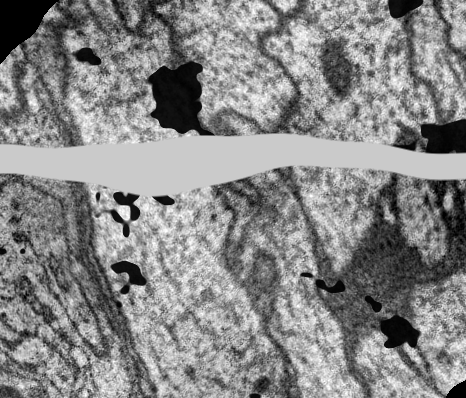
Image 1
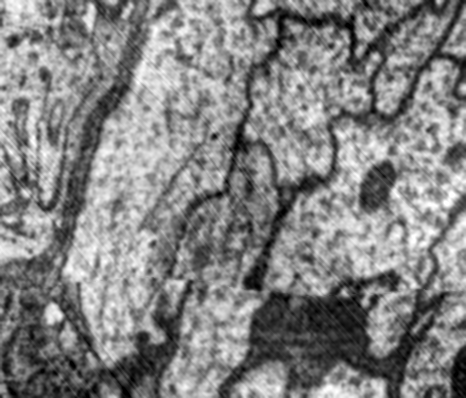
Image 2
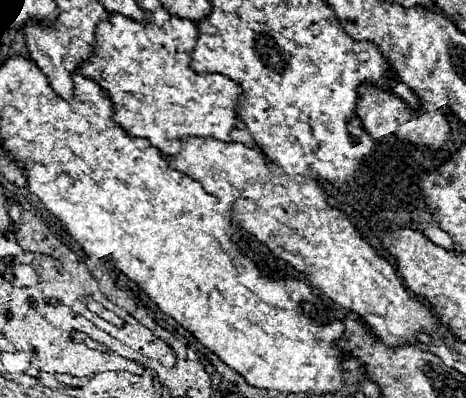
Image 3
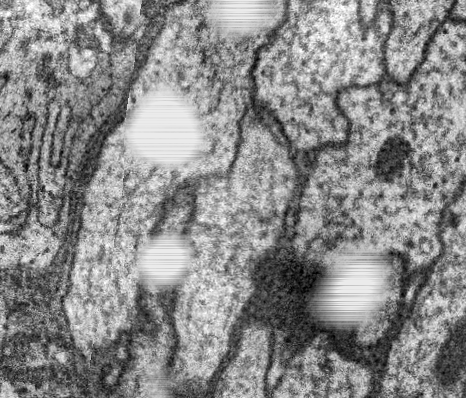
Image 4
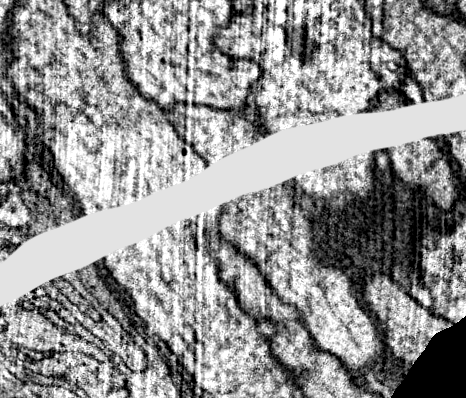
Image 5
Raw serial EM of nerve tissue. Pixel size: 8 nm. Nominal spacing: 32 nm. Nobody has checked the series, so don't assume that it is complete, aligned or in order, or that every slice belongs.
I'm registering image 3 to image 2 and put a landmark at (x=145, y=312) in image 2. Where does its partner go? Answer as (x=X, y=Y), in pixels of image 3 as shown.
(x=310, y=330)

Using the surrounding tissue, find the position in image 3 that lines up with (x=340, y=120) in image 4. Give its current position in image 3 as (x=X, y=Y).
(x=215, y=80)

